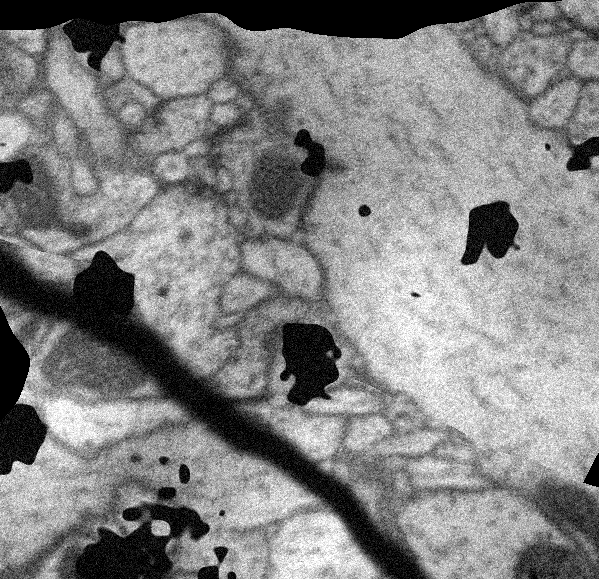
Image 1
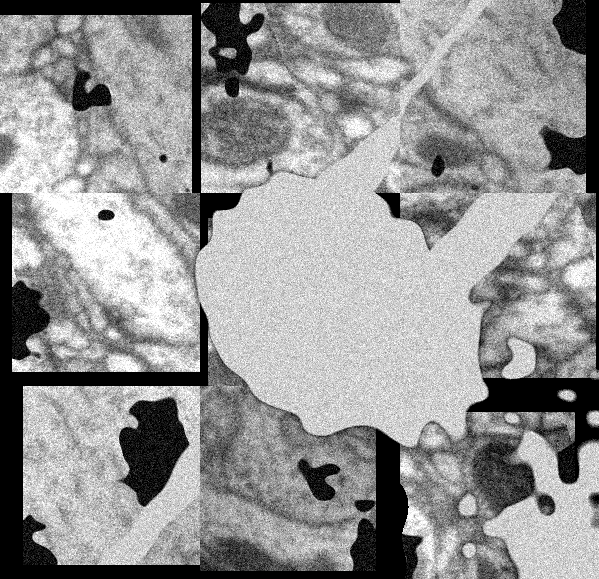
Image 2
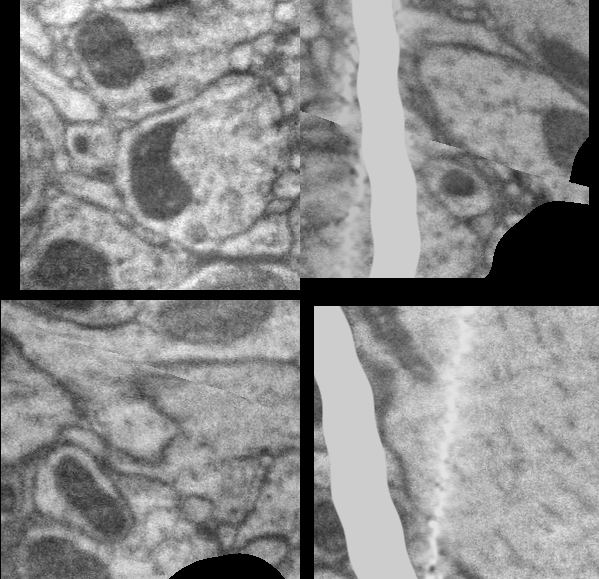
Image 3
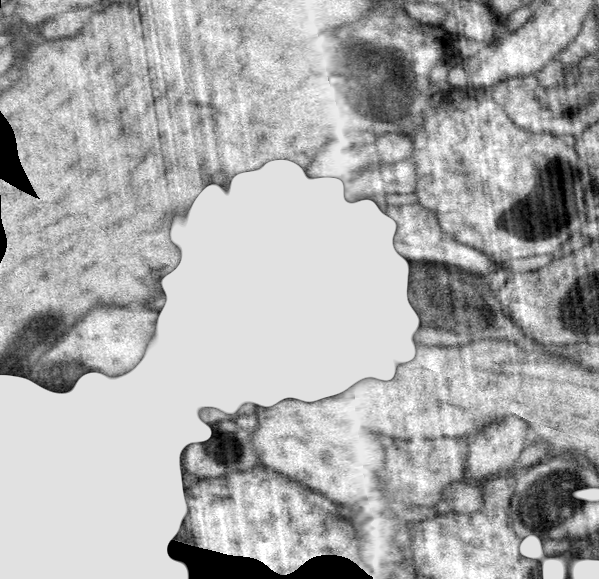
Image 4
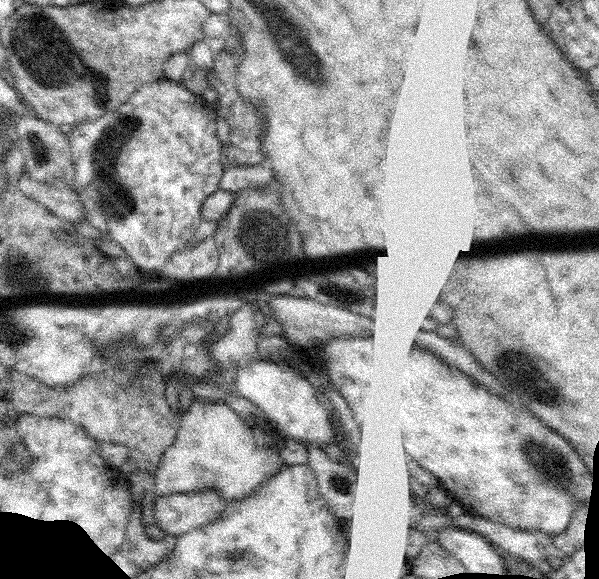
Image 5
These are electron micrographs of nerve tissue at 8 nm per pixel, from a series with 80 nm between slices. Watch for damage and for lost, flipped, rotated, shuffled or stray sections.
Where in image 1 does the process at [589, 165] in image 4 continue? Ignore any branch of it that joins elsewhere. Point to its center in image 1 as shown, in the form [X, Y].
[48, 265]

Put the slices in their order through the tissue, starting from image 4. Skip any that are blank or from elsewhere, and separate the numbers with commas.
4, 1, 3, 5, 2

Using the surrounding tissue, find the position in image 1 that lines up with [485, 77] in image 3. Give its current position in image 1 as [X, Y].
[461, 519]

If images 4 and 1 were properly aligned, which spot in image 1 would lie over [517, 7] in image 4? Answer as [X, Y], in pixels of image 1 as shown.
[143, 105]

